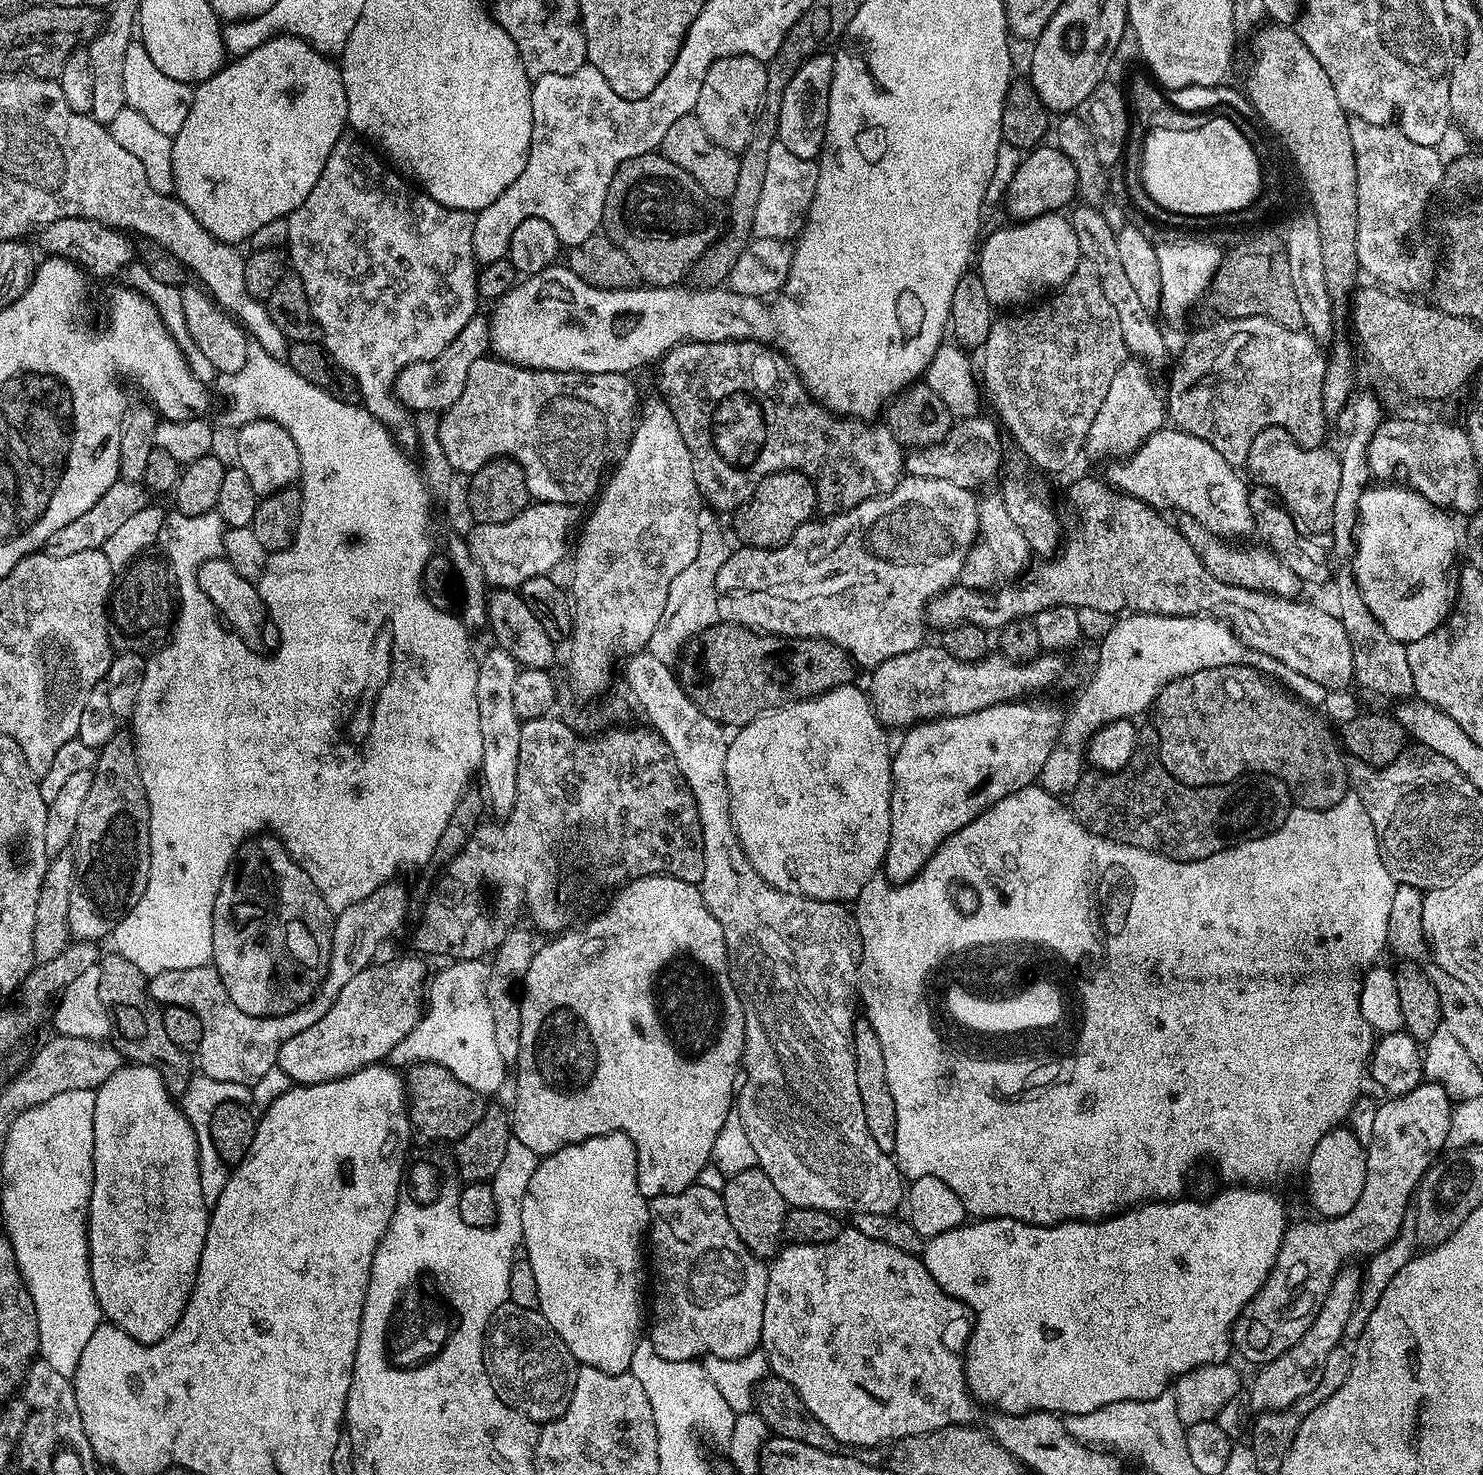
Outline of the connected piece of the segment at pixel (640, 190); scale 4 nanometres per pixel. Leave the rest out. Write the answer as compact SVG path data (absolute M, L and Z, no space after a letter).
M659 151L647 152L638 158L630 158L626 162L622 162L618 166L618 170L614 174L614 178L610 178L610 190L606 190L606 202L604 203L604 222L602 225L603 235L609 236L613 242L622 250L622 254L626 254L626 258L630 258L630 262L634 262L637 277L645 285L654 288L670 288L681 283L683 276L687 277L691 273L692 268L700 260L700 255L706 251L708 247L716 243L720 239L726 228L726 208L721 201L714 199L710 194L706 194L706 190L702 190L702 186L698 186L698 182L694 182L694 178L690 178L690 174L686 174L686 170L682 170L678 166L674 166L674 162L670 162Z

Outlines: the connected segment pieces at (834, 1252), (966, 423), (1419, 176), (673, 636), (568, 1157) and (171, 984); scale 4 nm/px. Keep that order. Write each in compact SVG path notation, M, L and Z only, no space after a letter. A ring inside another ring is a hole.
M841 1227L838 1238L825 1244L789 1243L777 1251L774 1259L768 1264L768 1285L766 1286L766 1310L762 1310L762 1338L760 1348L768 1360L771 1375L782 1378L794 1386L800 1400L830 1430L834 1438L838 1438L841 1446L853 1444L856 1450L875 1448L877 1444L887 1444L890 1440L906 1438L923 1432L942 1430L946 1426L959 1424L971 1425L976 1416L977 1401L968 1391L968 1379L964 1376L963 1351L972 1336L974 1313L968 1305L958 1298L946 1294L934 1278L930 1278L930 1270L926 1270L920 1256L902 1254L902 1250L894 1250L894 1246L886 1246L886 1242L874 1242L874 1238L866 1238L857 1228Z
M977 414L953 423L951 430L936 444L911 449L905 455L904 466L909 476L934 478L954 482L954 486L975 489L983 480L999 477L1000 463L1004 460L1004 444L1000 441L1001 429L991 424L984 414Z
M1349 119L1350 142L1356 159L1356 197L1358 214L1356 215L1356 262L1361 273L1373 276L1373 281L1382 282L1385 289L1397 294L1410 294L1417 285L1428 280L1429 251L1425 247L1413 246L1413 252L1405 253L1405 235L1414 230L1421 216L1421 209L1429 209L1432 195L1441 191L1446 164L1440 161L1439 151L1430 146L1418 146L1410 142L1402 130L1391 124L1371 124L1365 120Z
M702 510L698 514L698 554L674 582L670 582L670 590L666 594L666 606L662 609L662 618L658 618L658 626L654 634L650 634L647 651L662 661L672 662L681 655L682 649L697 632L706 630L718 620L718 602L716 601L716 579L718 570L722 570L722 562L730 554L728 540L724 537L724 528L720 525L721 517L712 510Z
M611 1132L610 1134L602 1134L601 1136L591 1136L588 1140L583 1140L577 1144L571 1144L565 1148L560 1148L554 1154L543 1157L537 1163L534 1170L534 1178L530 1178L530 1186L526 1186L526 1198L522 1198L522 1234L524 1239L522 1241L522 1249L524 1248L523 1255L530 1262L530 1270L534 1270L534 1278L538 1282L538 1302L540 1303L539 1311L546 1318L546 1322L550 1322L550 1326L556 1333L562 1338L562 1342L566 1342L566 1346L570 1350L570 1354L574 1354L577 1365L586 1368L597 1368L602 1370L606 1374L622 1374L629 1371L632 1366L632 1359L634 1358L634 1350L642 1342L642 1336L640 1336L640 1327L645 1327L646 1324L646 1256L640 1253L640 1247L645 1247L646 1233L650 1228L650 1200L649 1197L642 1194L642 1190L638 1186L638 1158L636 1157L636 1144L633 1140L626 1135L625 1132Z
M400 882L383 884L374 894L354 902L354 906L340 909L332 926L332 949L328 972L320 984L319 992L312 999L300 1005L290 1014L281 1016L255 1016L246 1014L230 1002L222 978L212 966L198 966L190 970L166 970L151 977L148 982L150 994L157 1004L167 1006L186 1006L198 1014L202 1022L202 1042L198 1053L198 1068L201 1073L218 1082L238 1082L253 1086L271 1067L276 1066L278 1050L286 1038L302 1034L334 1006L334 998L342 994L342 986L362 970L366 970L377 959L376 951L383 946L384 940L400 928L404 915L408 912L408 892Z

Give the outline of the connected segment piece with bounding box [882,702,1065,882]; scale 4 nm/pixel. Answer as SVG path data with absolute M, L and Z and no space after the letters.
M1013 702L1011 704L995 704L986 710L978 710L974 714L962 714L961 716L941 716L938 720L921 720L918 724L913 724L903 733L900 745L895 745L894 755L892 757L892 801L890 802L890 842L884 855L882 865L883 875L887 876L889 881L903 882L913 880L922 870L928 859L938 850L941 842L950 834L962 830L978 814L982 814L994 802L1006 798L1006 794L1014 794L1023 788L1033 787L1040 779L1040 771L1046 763L1046 758L1050 758L1050 750L1054 750L1056 740L1060 737L1060 727L1064 725L1065 713L1059 712L1052 704L1028 704L1032 702Z

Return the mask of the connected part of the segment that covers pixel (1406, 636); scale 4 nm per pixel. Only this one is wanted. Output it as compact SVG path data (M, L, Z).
M1384 482L1381 488L1369 486L1361 496L1359 509L1359 523L1356 529L1356 554L1351 561L1353 574L1360 585L1360 592L1365 598L1366 606L1374 614L1374 618L1378 618L1378 622L1386 630L1386 634L1390 634L1390 638L1394 638L1399 644L1405 646L1412 644L1418 638L1426 638L1426 634L1430 634L1434 629L1440 627L1448 615L1452 612L1452 607L1456 605L1457 595L1457 579L1458 579L1458 563L1456 564L1456 528L1452 525L1453 517L1449 515L1443 508L1437 508L1435 504L1431 504L1421 492L1416 491L1412 486L1403 486L1392 484L1396 482Z

